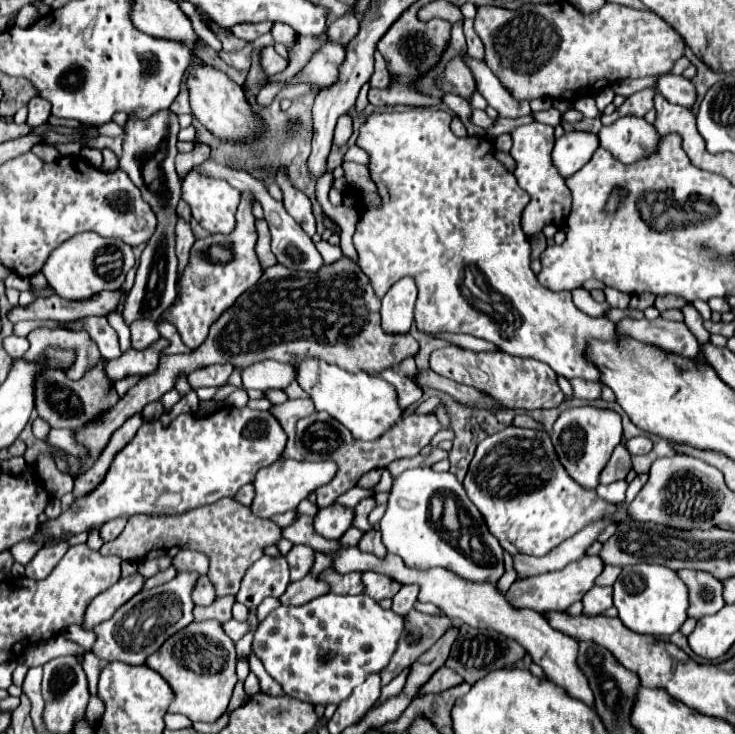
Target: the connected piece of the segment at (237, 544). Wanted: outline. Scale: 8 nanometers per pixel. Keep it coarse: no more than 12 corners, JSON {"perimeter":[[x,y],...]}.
{"perimeter":[[234,498],[180,516],[132,516],[100,552],[128,562],[180,550],[210,560],[216,596],[282,528]]}

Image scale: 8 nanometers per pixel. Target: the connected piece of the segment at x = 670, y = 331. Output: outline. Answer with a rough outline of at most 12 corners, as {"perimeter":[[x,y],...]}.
{"perimeter":[[622,318],[616,332],[694,358],[696,336],[684,322]]}

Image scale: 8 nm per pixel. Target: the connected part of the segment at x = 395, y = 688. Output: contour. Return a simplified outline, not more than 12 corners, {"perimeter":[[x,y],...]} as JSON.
{"perimeter":[[410,667],[381,690],[381,695],[373,708],[402,690]]}

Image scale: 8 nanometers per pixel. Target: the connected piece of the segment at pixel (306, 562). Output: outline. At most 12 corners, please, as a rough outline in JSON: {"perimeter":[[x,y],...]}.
{"perimeter":[[294,544],[286,554],[292,580],[308,574],[314,552]]}

